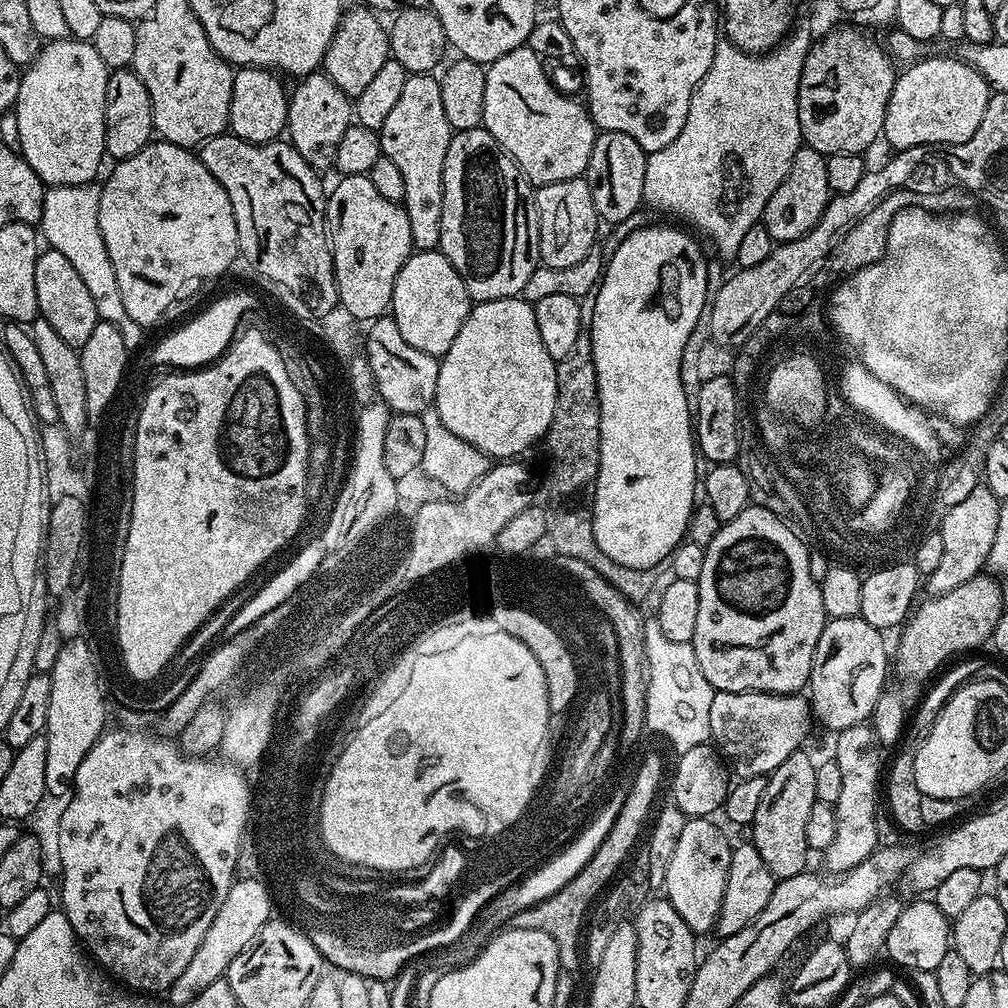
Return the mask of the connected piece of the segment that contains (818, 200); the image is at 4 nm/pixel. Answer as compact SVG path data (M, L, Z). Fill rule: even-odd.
M802 146L798 150L798 154L794 154L794 162L790 162L790 170L786 174L782 186L778 186L778 190L774 190L774 194L770 194L770 202L766 202L766 210L762 217L764 228L770 234L770 238L774 242L802 238L807 232L815 229L816 223L822 218L822 214L826 210L829 199L830 189L828 186L828 179L826 178L825 156L818 150Z

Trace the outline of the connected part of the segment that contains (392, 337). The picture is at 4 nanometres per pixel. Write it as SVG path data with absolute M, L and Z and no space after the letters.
M385 314L378 320L373 320L367 325L368 337L364 340L363 355L368 358L368 365L374 374L376 383L376 396L387 406L389 410L396 414L421 415L427 408L433 407L436 399L436 387L438 386L438 370L440 360L437 357L426 354L422 350L414 350L406 338L398 331L398 326L392 321L391 315Z

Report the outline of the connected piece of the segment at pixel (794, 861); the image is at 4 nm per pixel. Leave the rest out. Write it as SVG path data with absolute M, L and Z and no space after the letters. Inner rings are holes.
M801 750L790 754L782 766L778 766L765 779L764 789L760 795L758 806L754 810L754 818L750 825L750 843L762 854L762 862L770 870L777 881L794 878L794 874L805 871L809 867L810 849L806 842L806 821L810 818L810 810L816 805L814 760Z

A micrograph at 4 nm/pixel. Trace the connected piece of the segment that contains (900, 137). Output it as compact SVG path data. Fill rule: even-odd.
M932 54L915 63L909 63L897 75L896 85L890 94L883 139L888 139L892 150L923 144L951 146L966 142L978 130L982 114L986 114L989 95L990 87L984 77L955 55Z

